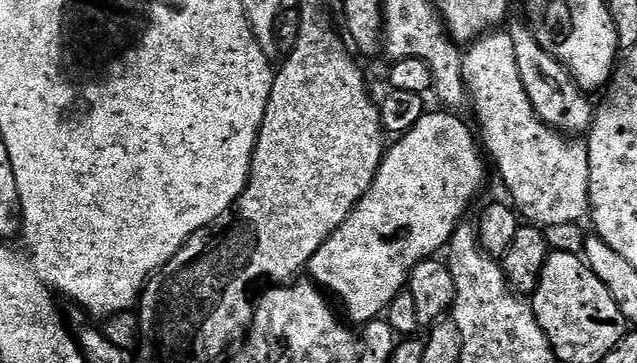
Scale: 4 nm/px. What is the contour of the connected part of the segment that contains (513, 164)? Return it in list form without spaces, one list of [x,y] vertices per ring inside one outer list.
[[[509,32],[488,33],[469,46],[462,58],[462,74],[466,79],[468,97],[472,105],[474,101],[474,113],[478,116],[478,125],[482,128],[481,140],[484,145],[486,140],[491,153],[489,156],[492,161],[494,156],[494,161],[498,164],[498,173],[502,176],[507,191],[510,192],[509,200],[517,206],[521,216],[529,224],[539,227],[576,225],[585,222],[590,212],[588,151],[585,144],[577,145],[574,142],[577,140],[550,129],[536,115],[532,99],[528,99],[528,91],[524,89],[524,79],[520,77],[520,66],[516,61],[516,43],[512,43]]]

